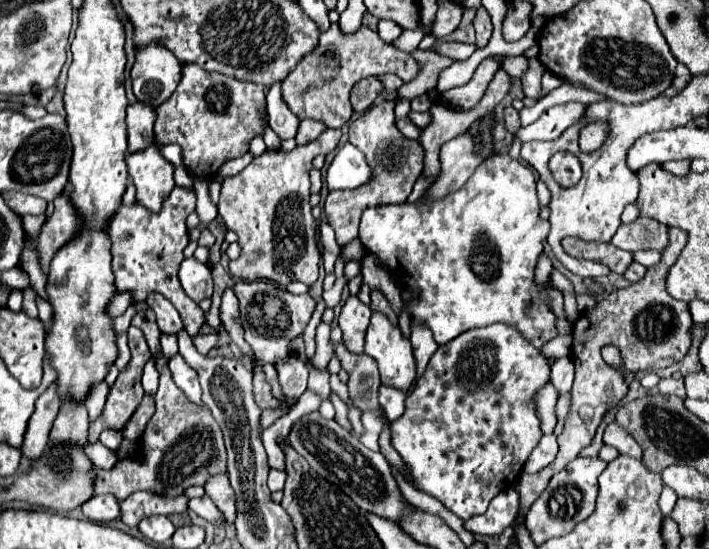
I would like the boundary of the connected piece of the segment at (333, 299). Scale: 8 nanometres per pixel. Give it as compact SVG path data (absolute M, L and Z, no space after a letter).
M337 258L337 262L335 262L337 282L335 282L335 286L333 286L331 290L323 292L323 300L325 300L325 306L327 306L327 308L335 308L335 306L339 304L339 300L341 300L341 290L343 290L343 286L347 284L347 280L343 278L343 264L341 264L339 260L341 260L341 258Z

